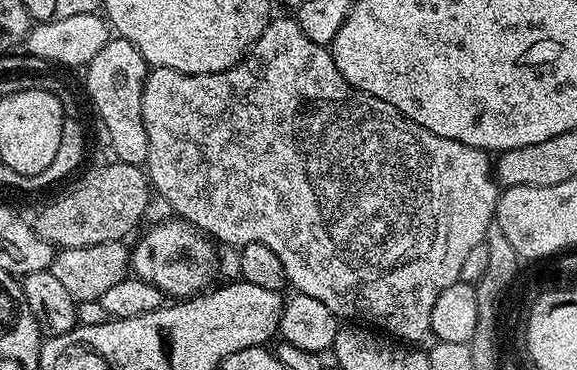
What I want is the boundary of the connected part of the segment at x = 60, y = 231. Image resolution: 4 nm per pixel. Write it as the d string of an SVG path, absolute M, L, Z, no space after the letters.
M117 160L110 162L88 171L76 182L71 181L70 186L41 210L34 227L42 239L66 249L123 241L128 237L148 208L152 187L141 167Z

